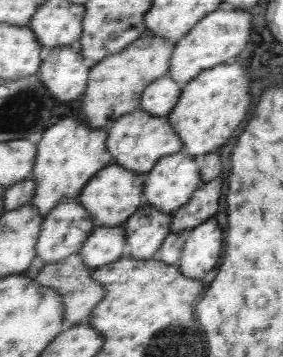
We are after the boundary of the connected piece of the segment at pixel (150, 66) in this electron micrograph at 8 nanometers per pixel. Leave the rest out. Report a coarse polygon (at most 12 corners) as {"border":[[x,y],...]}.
{"border":[[145,32],[92,64],[80,108],[107,130],[168,74],[174,44]]}

